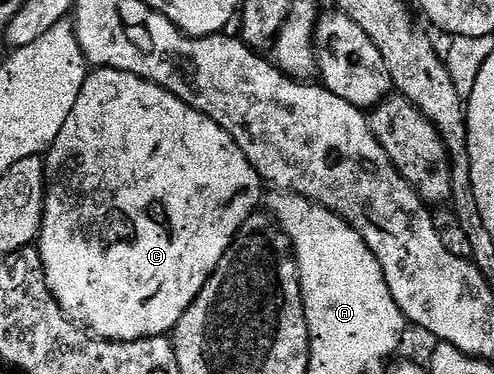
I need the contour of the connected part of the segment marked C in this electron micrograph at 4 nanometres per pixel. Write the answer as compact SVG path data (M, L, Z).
M113 68L89 71L88 77L84 79L82 90L74 102L74 110L70 110L70 118L66 118L66 126L62 126L58 138L54 138L46 153L44 182L44 217L38 247L52 296L68 315L68 319L83 326L93 336L113 342L168 336L175 329L182 314L186 314L194 298L198 298L202 286L206 286L210 274L214 274L218 262L222 262L222 254L226 254L238 230L259 209L256 207L260 204L262 189L260 175L254 166L250 166L246 154L238 150L238 142L234 142L234 138L230 138L230 134L226 134L218 122L194 110L165 88Z

